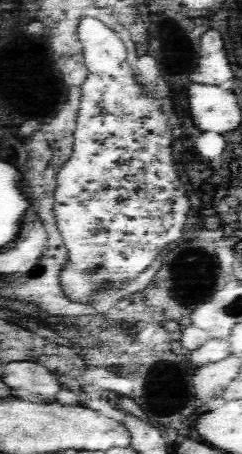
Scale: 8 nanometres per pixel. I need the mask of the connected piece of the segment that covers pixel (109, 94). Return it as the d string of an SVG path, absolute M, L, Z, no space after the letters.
M83 18L79 24L79 40L83 44L83 52L85 52L85 66L89 70L87 80L81 86L83 98L81 98L81 110L77 114L77 130L75 130L75 146L73 146L73 154L71 158L65 162L65 166L59 170L57 176L57 190L55 190L55 218L57 218L57 228L63 236L63 242L69 250L69 262L67 266L61 270L61 286L63 292L67 294L67 298L71 302L89 302L99 288L111 284L111 286L121 286L131 278L137 278L141 272L147 270L147 266L159 256L159 252L173 240L181 238L183 228L185 228L185 220L187 220L187 212L189 212L189 198L185 192L185 186L181 184L179 176L177 176L177 168L173 164L173 156L171 156L171 144L173 144L173 136L171 136L171 124L167 114L161 112L159 100L155 96L155 92L147 92L133 76L133 70L127 62L127 50L123 46L123 42L119 40L117 32L107 28L99 18Z

